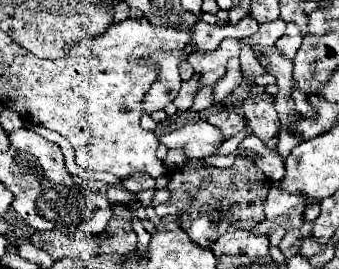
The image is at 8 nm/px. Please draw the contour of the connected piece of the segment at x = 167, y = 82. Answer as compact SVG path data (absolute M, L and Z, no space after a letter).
M170 51L166 55L152 55L156 63L160 63L160 75L150 91L144 95L144 113L152 115L154 111L162 111L168 103L172 103L180 91L180 75L178 63L184 61L178 51Z

